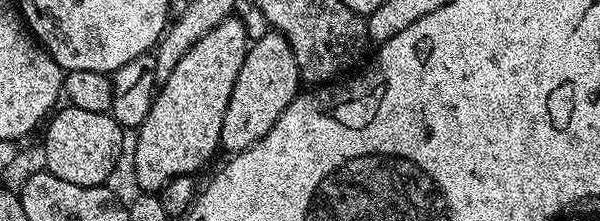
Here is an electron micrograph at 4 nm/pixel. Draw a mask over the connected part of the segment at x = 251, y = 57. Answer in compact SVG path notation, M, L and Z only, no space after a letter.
M268 29L249 45L242 68L238 68L238 80L234 80L234 92L230 92L230 104L226 104L226 117L222 119L221 147L228 152L250 149L271 132L278 116L286 112L301 90L300 69L286 36Z

